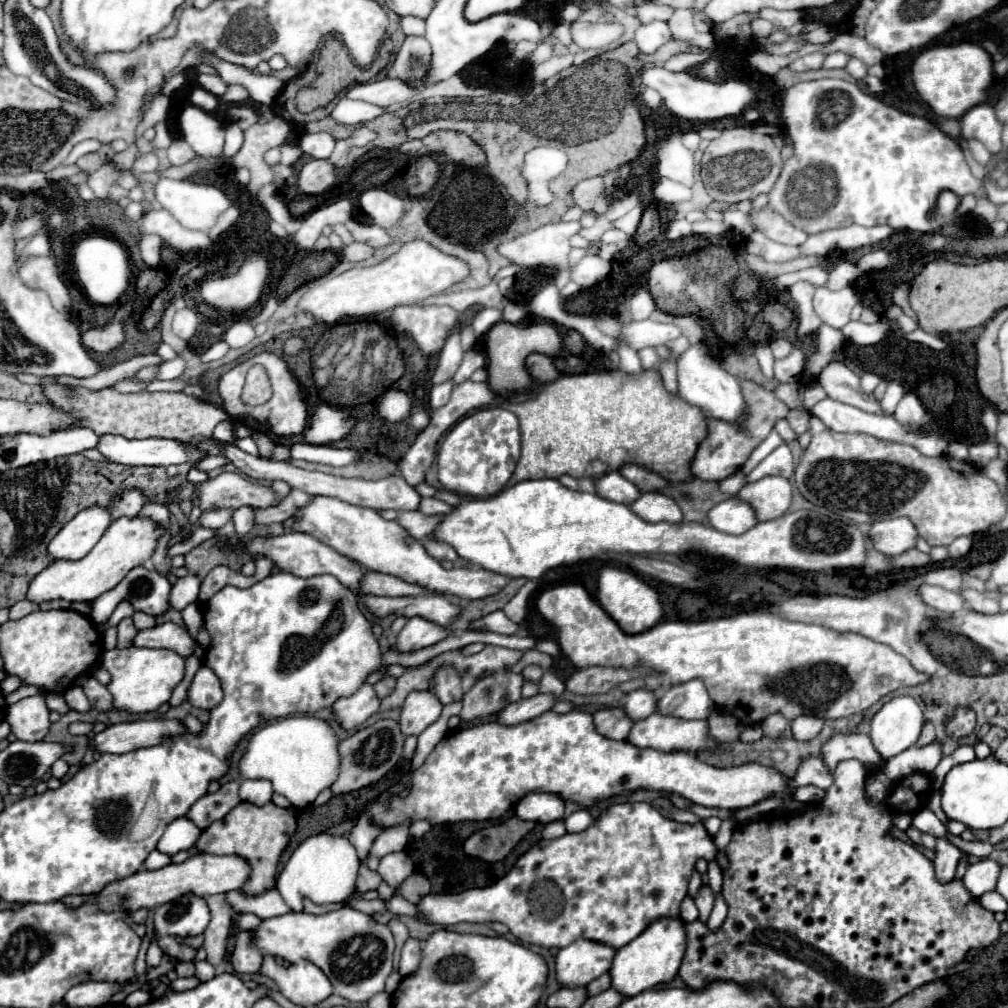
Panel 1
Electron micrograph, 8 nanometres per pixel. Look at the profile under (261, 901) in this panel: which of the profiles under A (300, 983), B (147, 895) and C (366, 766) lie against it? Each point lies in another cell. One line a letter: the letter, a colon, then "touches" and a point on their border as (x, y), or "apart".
A: apart
B: touches (232, 890)
C: apart

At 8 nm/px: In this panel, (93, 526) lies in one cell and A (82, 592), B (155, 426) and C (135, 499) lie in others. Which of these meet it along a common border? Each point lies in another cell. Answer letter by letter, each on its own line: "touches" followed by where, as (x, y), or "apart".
A: touches (90, 550)
B: apart
C: touches (110, 512)

